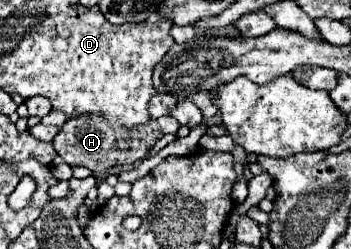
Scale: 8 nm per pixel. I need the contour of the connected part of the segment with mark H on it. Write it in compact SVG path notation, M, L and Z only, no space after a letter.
M77 116L65 122L59 134L53 138L53 148L71 166L85 166L93 172L105 172L113 166L129 166L137 160L147 158L149 150L163 134L177 134L179 122L171 116L149 120L147 126L135 128L111 128L101 116Z

